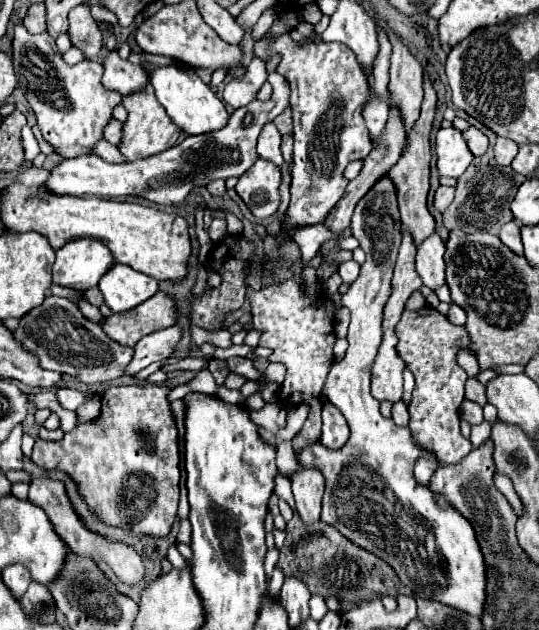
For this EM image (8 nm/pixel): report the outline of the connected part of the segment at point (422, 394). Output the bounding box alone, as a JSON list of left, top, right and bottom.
[396,305,472,463]

